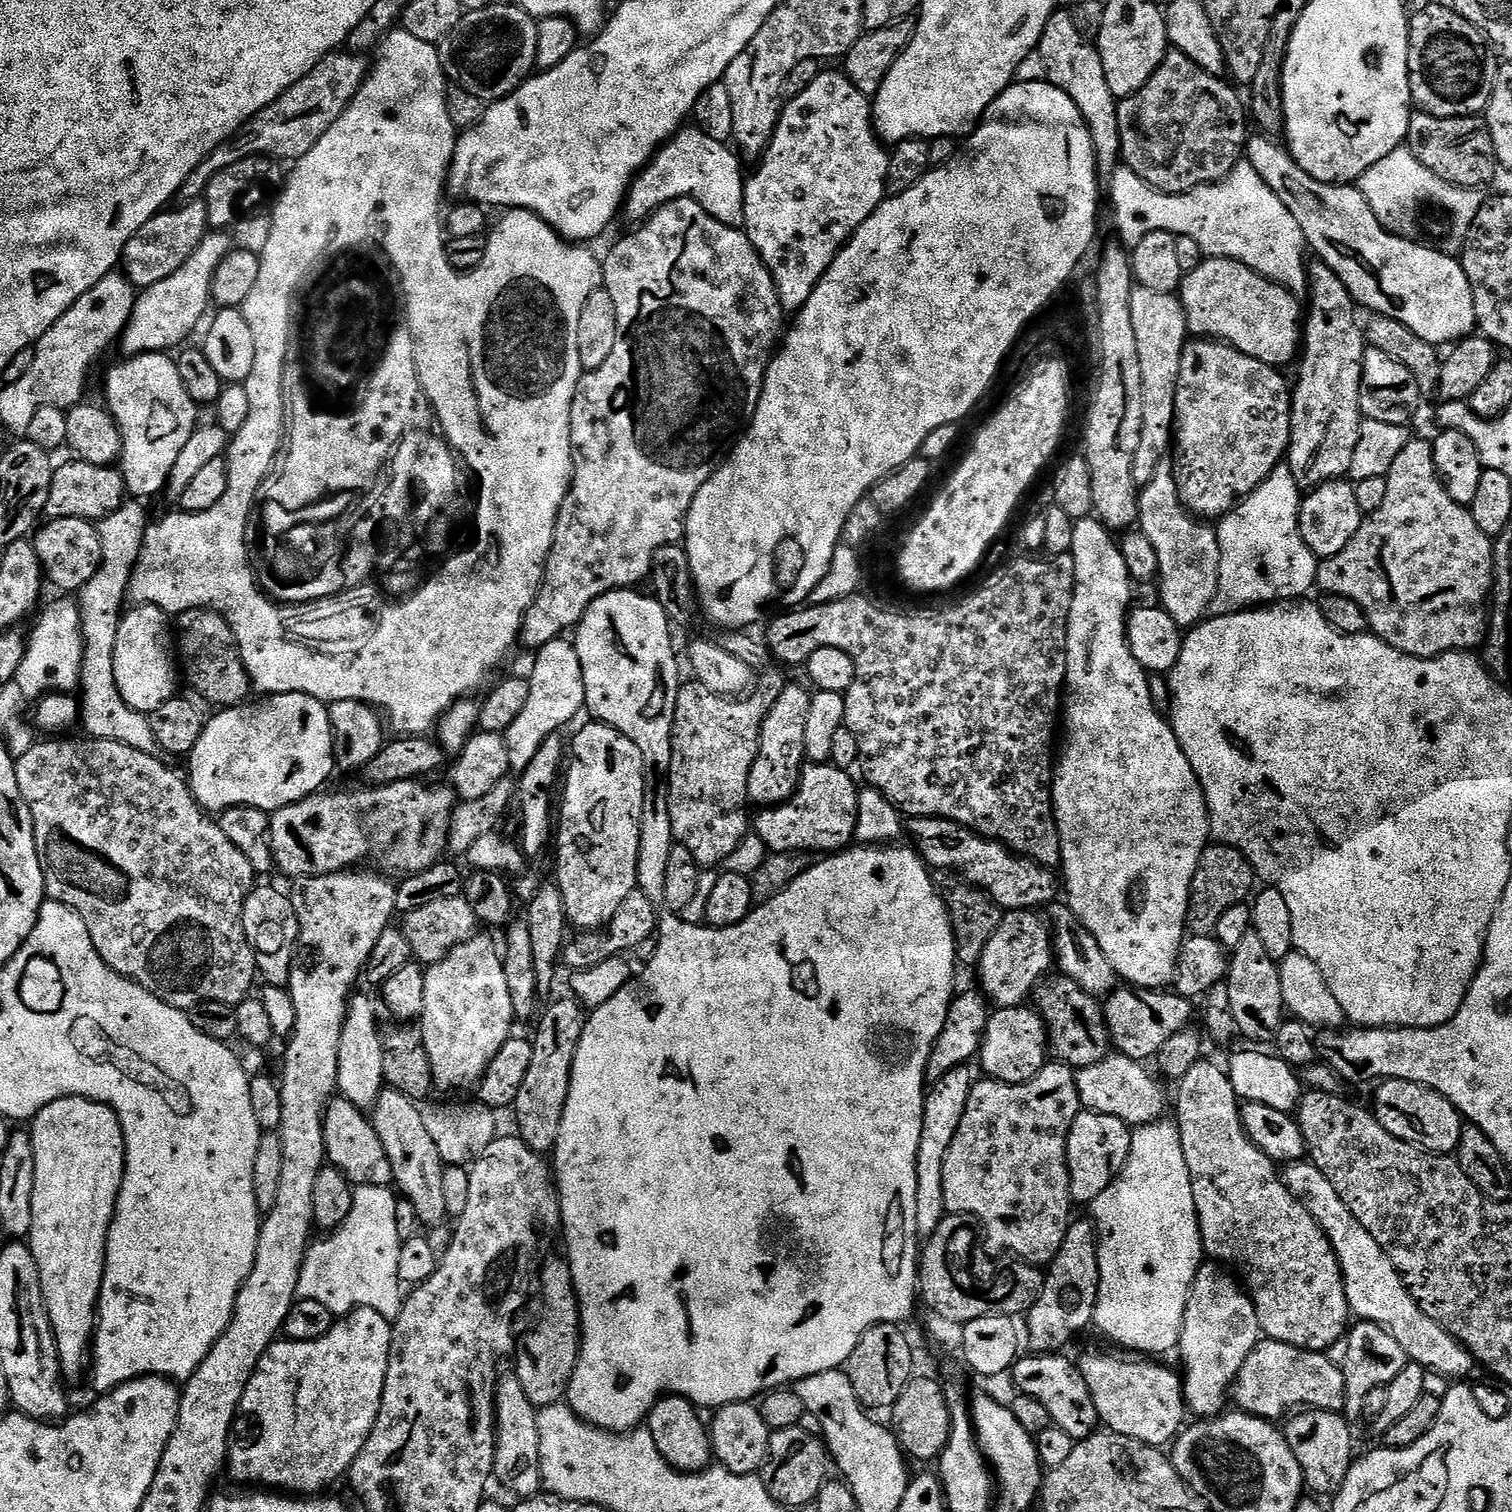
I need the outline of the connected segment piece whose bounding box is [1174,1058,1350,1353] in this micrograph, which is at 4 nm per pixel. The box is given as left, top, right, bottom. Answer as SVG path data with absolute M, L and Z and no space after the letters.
M1201 1058L1175 1088L1174 1123L1182 1138L1186 1170L1190 1170L1194 1206L1205 1253L1213 1261L1231 1269L1242 1281L1258 1314L1261 1333L1267 1339L1286 1342L1306 1351L1327 1353L1334 1345L1341 1343L1350 1324L1342 1270L1328 1241L1328 1233L1318 1226L1304 1203L1290 1194L1276 1161L1262 1154L1262 1150L1250 1142L1240 1121L1242 1101L1236 1096L1231 1078L1223 1067L1211 1064L1208 1058Z

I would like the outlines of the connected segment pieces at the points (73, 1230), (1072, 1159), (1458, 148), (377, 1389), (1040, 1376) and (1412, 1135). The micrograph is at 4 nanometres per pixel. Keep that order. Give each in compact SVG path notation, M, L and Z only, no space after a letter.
M64 1096L58 1102L50 1102L50 1106L46 1106L37 1116L32 1117L30 1131L34 1142L34 1223L30 1225L30 1234L26 1238L26 1243L28 1249L34 1254L34 1262L38 1262L38 1278L42 1282L42 1294L44 1295L45 1304L48 1305L48 1317L52 1323L56 1349L60 1355L60 1371L65 1377L80 1376L83 1372L85 1375L90 1364L92 1345L96 1335L96 1309L100 1303L108 1231L116 1213L116 1203L120 1197L120 1187L124 1181L124 1135L122 1134L122 1126L110 1106L87 1100L81 1096Z
M1082 1110L1074 1118L1068 1135L1066 1158L1070 1170L1070 1194L1077 1205L1091 1205L1092 1201L1098 1198L1098 1194L1102 1194L1102 1190L1106 1190L1106 1186L1110 1186L1110 1182L1114 1182L1114 1178L1119 1176L1126 1166L1126 1158L1130 1154L1132 1134L1133 1129L1129 1125L1123 1124L1118 1118L1110 1118L1101 1112Z
M1413 111L1408 123L1406 146L1438 178L1459 188L1483 189L1498 173L1494 138L1483 115L1434 117L1423 111Z
M367 1306L355 1308L348 1315L339 1317L333 1323L332 1329L314 1342L298 1342L287 1338L277 1339L276 1343L266 1350L266 1354L262 1354L262 1358L246 1386L246 1394L242 1394L242 1402L236 1411L236 1420L232 1424L232 1439L228 1441L227 1475L232 1475L240 1484L248 1484L244 1486L263 1486L268 1490L279 1490L284 1494L295 1494L300 1498L323 1493L327 1489L324 1488L327 1484L334 1483L339 1476L343 1477L348 1469L352 1467L354 1458L358 1458L358 1454L378 1418L378 1410L382 1402L384 1383L388 1373L391 1341L392 1321L382 1318L382 1314L378 1314L378 1310L370 1310Z
M1064 1354L1021 1355L1012 1366L1010 1379L1020 1387L1017 1389L1023 1395L1038 1398L1038 1402L1046 1406L1053 1425L1066 1430L1070 1438L1084 1440L1101 1427L1098 1406L1094 1406L1094 1398L1090 1398L1090 1386L1086 1386L1086 1378L1082 1378L1079 1367L1073 1361L1071 1364Z
M1381 1079L1375 1088L1374 1115L1386 1131L1394 1134L1394 1138L1405 1140L1408 1144L1415 1144L1416 1147L1426 1152L1455 1153L1456 1147L1460 1144L1460 1135L1465 1121L1445 1096L1418 1082L1406 1082L1405 1080Z

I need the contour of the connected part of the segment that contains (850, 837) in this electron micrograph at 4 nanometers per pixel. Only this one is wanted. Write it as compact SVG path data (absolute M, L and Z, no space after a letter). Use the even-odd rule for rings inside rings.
M805 763L796 793L784 804L757 811L754 832L765 843L769 853L807 852L835 854L855 841L860 788L852 781L853 773L826 764ZM820 852L820 853L816 853Z

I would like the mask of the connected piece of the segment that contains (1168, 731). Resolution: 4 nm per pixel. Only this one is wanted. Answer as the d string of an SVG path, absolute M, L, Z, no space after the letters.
M1095 518L1075 521L1071 553L1074 558L1076 585L1068 619L1066 678L1062 693L1064 757L1061 760L1059 757L1055 761L1052 778L1052 813L1056 815L1056 825L1060 835L1062 888L1063 891L1064 888L1068 891L1068 897L1066 897L1068 907L1082 922L1082 926L1086 926L1086 930L1090 930L1090 934L1094 934L1098 946L1102 946L1102 954L1106 954L1106 958L1110 958L1110 966L1114 966L1117 977L1136 988L1164 990L1176 978L1176 963L1180 945L1186 939L1186 914L1190 902L1190 886L1194 882L1198 862L1210 843L1208 807L1202 786L1194 774L1194 766L1190 766L1190 762L1186 762L1186 754L1182 754L1182 746L1174 734L1171 723L1156 708L1155 702L1151 698L1148 685L1149 673L1145 672L1144 667L1138 662L1138 658L1134 658L1128 645L1128 613L1130 605L1133 603L1131 600L1134 581L1126 570L1126 558L1122 558L1117 537Z

